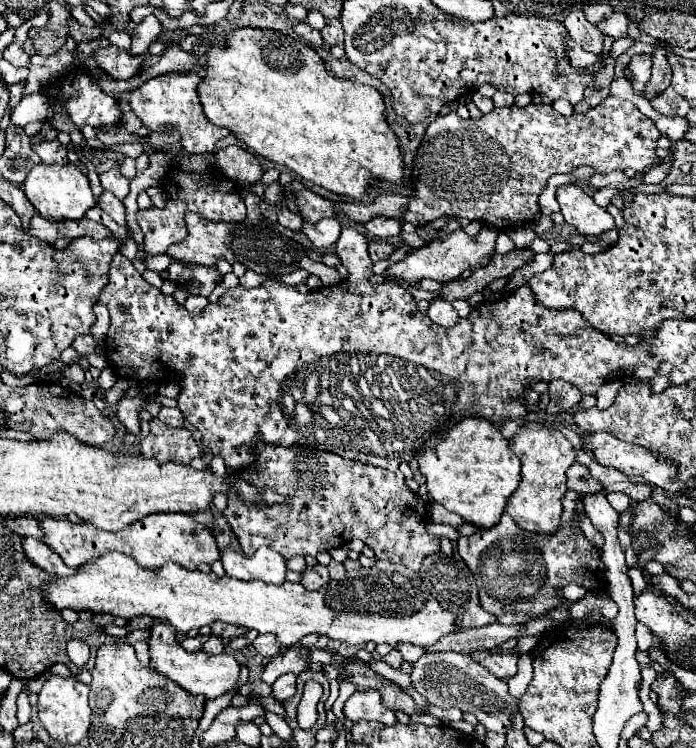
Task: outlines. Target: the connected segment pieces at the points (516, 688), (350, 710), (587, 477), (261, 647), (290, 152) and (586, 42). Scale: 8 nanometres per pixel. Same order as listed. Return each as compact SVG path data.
M524 653L519 657L517 674L507 681L511 696L520 698L526 692L533 677L532 660L531 653Z
M362 690L354 692L344 706L344 714L348 720L358 722L358 720L376 720L386 726L392 726L396 722L396 716L390 708L382 706L382 696L378 690Z
M574 462L568 468L566 476L568 476L568 488L578 494L596 494L602 490L602 484L590 472L586 472L586 466L582 466L580 462Z
M258 634L258 638L252 642L252 646L266 658L274 658L280 654L280 646L278 646L278 640L274 638L274 634Z
M244 26L244 28L236 28L236 30L230 30L226 34L226 44L224 46L210 46L206 50L206 68L204 68L204 78L202 82L198 84L198 96L200 96L200 102L202 102L202 108L204 108L204 114L206 118L214 124L214 126L222 126L226 130L230 130L240 142L244 142L254 154L266 158L266 160L272 160L280 166L286 166L290 170L294 170L298 176L302 176L304 180L308 182L314 182L330 192L336 192L336 194L344 194L344 196L350 196L350 198L362 198L364 192L368 190L370 182L372 180L390 180L390 182L402 182L402 154L400 154L400 148L398 148L398 138L396 134L390 130L386 118L384 118L384 100L382 100L382 94L378 90L374 90L372 86L364 86L364 84L358 84L358 82L352 82L352 80L342 80L342 78L336 78L332 72L326 70L326 66L322 64L322 58L316 54L316 50L312 50L308 44L304 44L302 40L296 40L288 34L282 34L282 32L276 32L276 30L262 30L262 28L250 28L250 26Z
M574 10L566 16L564 26L570 34L570 38L579 44L585 51L592 52L592 54L600 55L604 50L604 40L602 34L598 32L598 28L594 24L590 24L584 18L582 10Z

